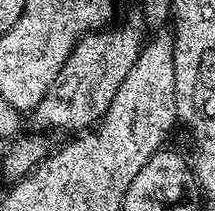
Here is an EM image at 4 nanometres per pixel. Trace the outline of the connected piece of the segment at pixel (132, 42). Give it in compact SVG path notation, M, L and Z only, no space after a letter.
M128 20L117 28L105 26L93 30L72 47L62 70L58 70L58 78L54 78L34 109L38 127L80 134L103 120L106 110L110 110L110 102L114 102L114 94L118 94L118 86L122 86L126 74L130 74L130 66L140 57L146 39L145 33L140 33L141 21L136 20Z

